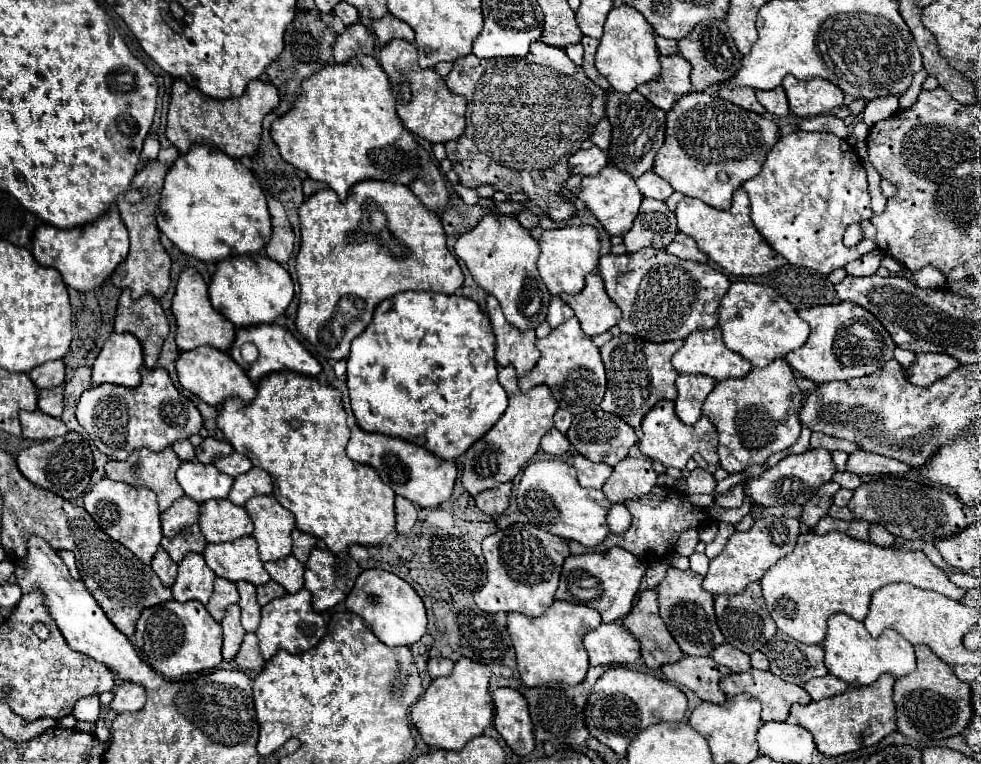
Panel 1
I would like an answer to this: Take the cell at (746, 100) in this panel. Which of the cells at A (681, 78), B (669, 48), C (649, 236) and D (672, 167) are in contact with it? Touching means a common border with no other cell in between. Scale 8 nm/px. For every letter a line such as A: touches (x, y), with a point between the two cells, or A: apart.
A: apart
B: apart
C: apart
D: touches (739, 106)

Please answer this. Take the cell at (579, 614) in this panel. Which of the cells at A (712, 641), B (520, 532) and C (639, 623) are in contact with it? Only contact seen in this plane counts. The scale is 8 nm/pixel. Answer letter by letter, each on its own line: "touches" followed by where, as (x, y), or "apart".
A: apart
B: touches (531, 616)
C: apart

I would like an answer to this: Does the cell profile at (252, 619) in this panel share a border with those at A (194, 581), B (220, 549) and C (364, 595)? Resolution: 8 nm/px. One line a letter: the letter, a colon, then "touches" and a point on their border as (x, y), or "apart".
A: apart
B: touches (247, 582)
C: apart

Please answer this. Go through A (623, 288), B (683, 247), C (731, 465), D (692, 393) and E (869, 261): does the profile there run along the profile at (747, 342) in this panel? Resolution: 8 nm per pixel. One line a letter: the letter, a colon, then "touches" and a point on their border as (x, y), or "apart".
A: touches (719, 303)
B: apart
C: touches (769, 363)
D: apart
E: apart

